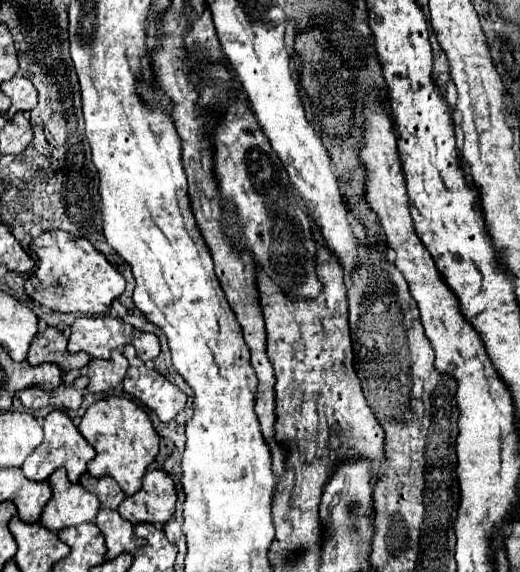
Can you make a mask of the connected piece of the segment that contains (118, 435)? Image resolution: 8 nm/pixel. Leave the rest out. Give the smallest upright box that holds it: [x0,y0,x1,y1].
[78,397,160,495]

